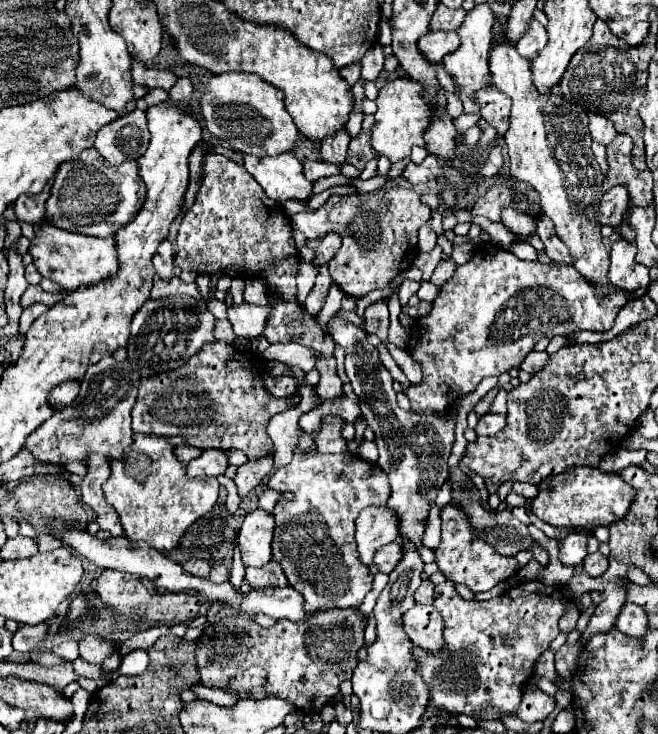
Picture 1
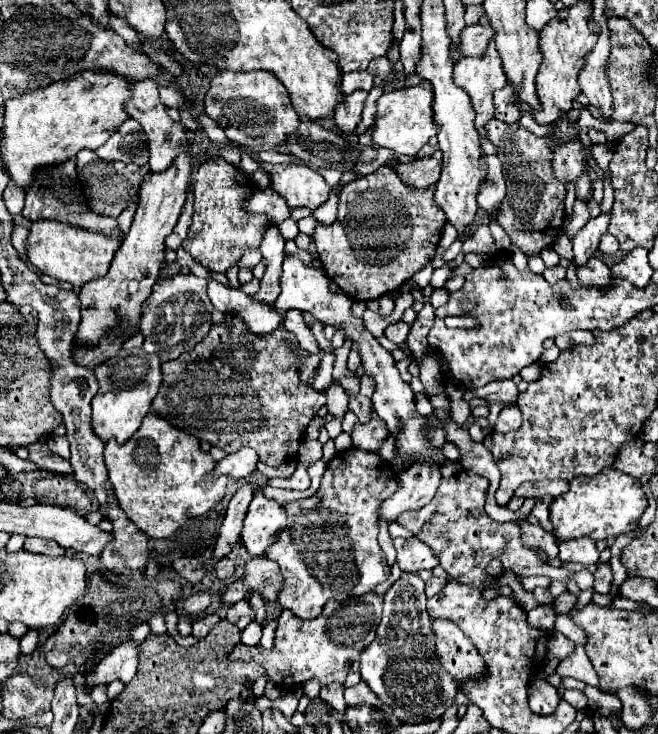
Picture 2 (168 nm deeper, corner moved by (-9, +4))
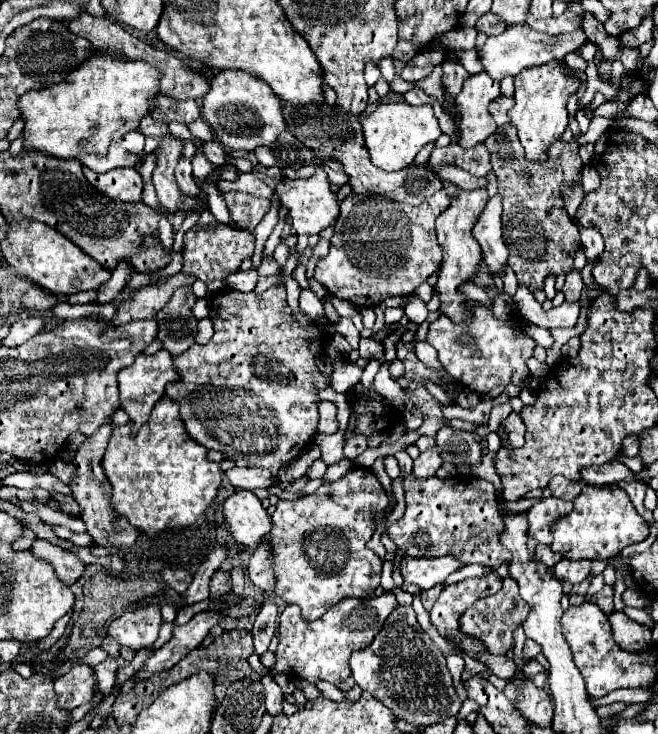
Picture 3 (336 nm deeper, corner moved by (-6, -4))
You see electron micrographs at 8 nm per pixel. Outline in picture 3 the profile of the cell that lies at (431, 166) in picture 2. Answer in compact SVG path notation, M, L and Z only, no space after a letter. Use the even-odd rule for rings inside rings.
M325 102L297 104L297 106L283 104L283 118L287 122L287 130L297 140L301 140L313 152L319 152L317 162L333 158L343 164L343 172L349 176L347 184L355 194L379 194L405 204L421 204L425 198L429 198L431 194L443 188L439 176L419 166L409 166L397 172L385 172L373 166L369 160L367 146L363 142L363 128L359 116L351 116L349 112L343 112L343 108L339 106L329 106Z

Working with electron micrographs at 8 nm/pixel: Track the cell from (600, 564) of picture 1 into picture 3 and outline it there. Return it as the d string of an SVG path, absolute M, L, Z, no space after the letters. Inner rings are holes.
M605 586L603 590L599 590L595 596L591 596L591 602L593 604L597 604L601 610L603 610L603 614L613 614L613 588L611 586Z

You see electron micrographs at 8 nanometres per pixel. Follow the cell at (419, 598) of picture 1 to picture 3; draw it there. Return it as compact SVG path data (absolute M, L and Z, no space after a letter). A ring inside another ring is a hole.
M435 586L435 588L431 588L431 590L423 590L423 592L421 592L421 602L423 602L425 610L431 610L431 608L433 608L433 604L435 604L435 600L439 598L441 590L443 590L443 588Z

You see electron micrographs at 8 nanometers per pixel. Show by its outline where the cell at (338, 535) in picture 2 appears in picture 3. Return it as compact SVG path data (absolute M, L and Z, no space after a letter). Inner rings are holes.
M357 468L345 478L321 484L313 494L291 504L281 500L271 516L273 564L277 572L275 594L297 604L305 620L317 620L343 598L371 596L381 580L381 558L367 548L375 532L373 518L389 506L387 494L375 474Z

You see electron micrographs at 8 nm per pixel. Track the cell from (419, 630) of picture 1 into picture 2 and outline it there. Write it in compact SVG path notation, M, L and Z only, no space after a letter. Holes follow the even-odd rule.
M432 620L432 630L438 660L454 680L482 674L482 670L486 668L484 660L480 658L468 636L458 630L452 620Z

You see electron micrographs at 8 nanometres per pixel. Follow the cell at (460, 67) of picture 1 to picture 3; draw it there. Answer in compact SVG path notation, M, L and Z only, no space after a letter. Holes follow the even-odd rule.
M487 72L473 74L465 80L463 90L455 98L455 106L459 108L457 132L461 148L473 148L475 144L483 144L489 136L495 134L497 124L491 118L487 106L499 94L499 82L491 80Z

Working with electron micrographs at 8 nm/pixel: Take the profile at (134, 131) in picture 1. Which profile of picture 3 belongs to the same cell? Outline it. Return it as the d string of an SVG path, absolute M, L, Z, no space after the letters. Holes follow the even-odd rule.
M139 130L127 132L119 142L115 142L105 156L99 154L83 154L77 156L77 160L87 166L93 172L109 172L115 168L125 168L125 166L135 166L143 156L143 140L145 136Z

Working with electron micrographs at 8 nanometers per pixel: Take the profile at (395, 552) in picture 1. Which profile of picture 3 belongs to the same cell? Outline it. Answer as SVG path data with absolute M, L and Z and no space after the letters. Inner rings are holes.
M403 556L401 560L403 578L417 584L421 590L429 590L437 584L445 584L447 576L459 568L463 568L463 564L459 564L459 560L451 560L451 556L443 556L443 558Z

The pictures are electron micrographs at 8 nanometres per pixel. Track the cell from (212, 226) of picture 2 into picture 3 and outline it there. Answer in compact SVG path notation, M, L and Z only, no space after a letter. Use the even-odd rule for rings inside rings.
M207 210L203 214L203 220L199 224L195 224L187 234L185 234L185 242L183 242L183 272L185 274L193 274L197 276L201 282L209 284L213 280L225 280L227 274L237 272L241 262L251 256L255 250L255 240L253 234L247 230L233 230L229 226L217 224L213 214Z

